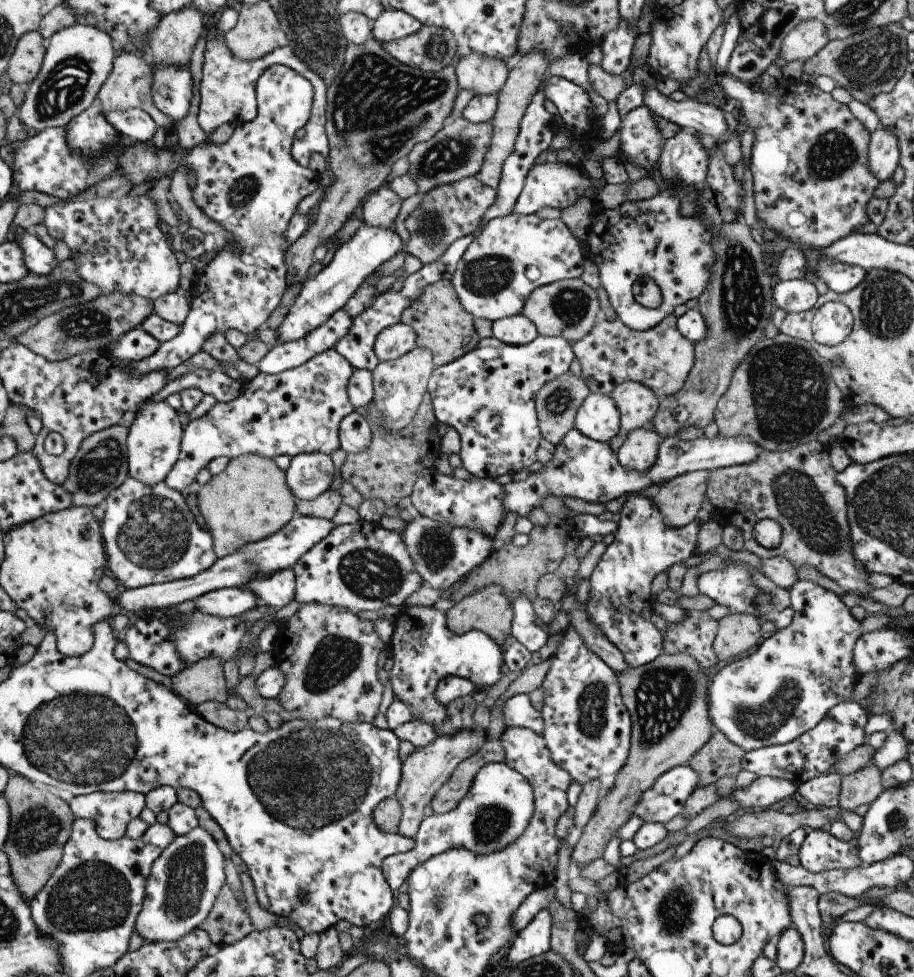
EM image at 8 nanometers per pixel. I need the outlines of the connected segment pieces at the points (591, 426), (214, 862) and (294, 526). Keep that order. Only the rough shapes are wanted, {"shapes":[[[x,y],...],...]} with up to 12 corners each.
{"shapes":[[[590,393],[574,426],[609,443],[620,434],[621,414],[610,395]],[[200,826],[151,866],[135,920],[146,943],[200,928],[226,884]],[[293,519],[187,579],[116,598],[122,612],[165,612],[210,591],[293,567],[336,526]]]}

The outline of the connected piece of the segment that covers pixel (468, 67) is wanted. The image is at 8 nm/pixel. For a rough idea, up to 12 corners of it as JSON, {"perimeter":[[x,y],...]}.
{"perimeter":[[470,53],[455,67],[460,89],[496,95],[505,60]]}

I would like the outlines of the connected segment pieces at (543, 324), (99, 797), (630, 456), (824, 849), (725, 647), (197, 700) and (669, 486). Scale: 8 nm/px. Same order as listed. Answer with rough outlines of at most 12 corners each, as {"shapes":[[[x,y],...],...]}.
{"shapes":[[[562,279],[533,290],[521,314],[539,335],[584,338],[596,289]],[[94,791],[69,804],[104,840],[126,836],[145,794]],[[648,426],[631,430],[618,450],[627,469],[647,471],[661,436]],[[809,829],[797,855],[814,874],[864,866],[854,842]],[[755,614],[719,620],[713,649],[734,660],[760,640]],[[213,654],[171,679],[194,709],[229,696],[223,662]],[[684,473],[652,500],[670,526],[696,520],[710,473]]]}

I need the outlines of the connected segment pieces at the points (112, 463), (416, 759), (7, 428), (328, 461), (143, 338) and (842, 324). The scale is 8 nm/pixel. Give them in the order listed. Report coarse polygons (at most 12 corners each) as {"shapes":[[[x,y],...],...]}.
{"shapes":[[[129,428],[82,441],[63,484],[74,505],[102,505],[129,476]],[[461,726],[418,747],[401,766],[397,830],[413,839],[424,808],[487,741]],[[11,404],[1,434],[12,437],[19,451],[31,451],[37,435],[27,423],[26,409]],[[323,452],[297,454],[285,471],[296,501],[330,488],[332,459]],[[142,328],[129,330],[108,349],[124,362],[148,358],[160,343]],[[827,302],[812,320],[814,343],[840,344],[853,329],[852,311]]]}

